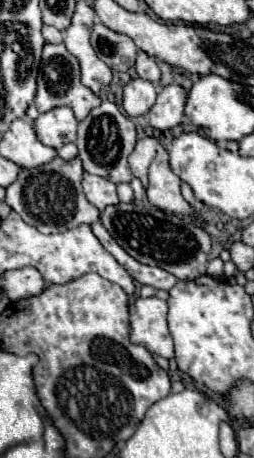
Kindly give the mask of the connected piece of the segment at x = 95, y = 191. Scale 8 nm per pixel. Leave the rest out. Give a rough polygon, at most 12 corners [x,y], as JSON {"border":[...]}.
{"border":[[83,175],[83,191],[99,211],[117,205],[117,185]]}

